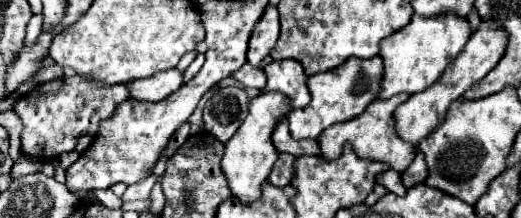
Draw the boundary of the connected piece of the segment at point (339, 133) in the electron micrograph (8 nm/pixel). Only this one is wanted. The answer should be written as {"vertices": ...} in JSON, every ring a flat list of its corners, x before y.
{"vertices":[[401,93,389,99,377,99,373,101,365,113,361,113,359,117,355,117,353,121,341,123,341,125,331,125,329,129,325,129,325,133,321,133,321,137,317,141,321,141,321,157,325,159,337,159,343,151,343,145,349,143,353,147,353,151,361,157,361,159,369,159,369,161,385,161,391,165,391,169,403,173,415,159,415,145,403,141,397,131,395,131,395,121,393,121,393,111,397,109,399,103,407,101,411,95]]}

